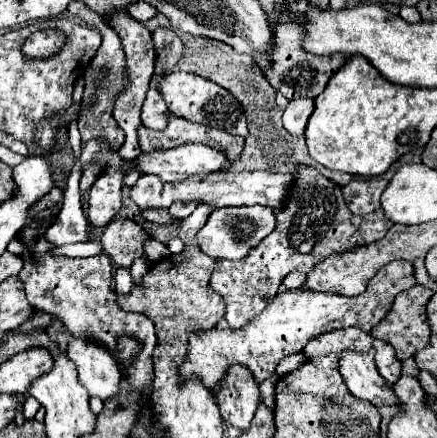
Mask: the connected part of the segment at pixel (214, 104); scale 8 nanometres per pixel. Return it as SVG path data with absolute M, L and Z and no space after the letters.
M173 71L161 81L161 93L173 115L181 115L189 121L227 131L231 135L247 137L247 121L245 121L243 107L239 105L239 101L235 101L235 97L227 89L219 87L217 83L211 83L209 79L203 79L195 73Z

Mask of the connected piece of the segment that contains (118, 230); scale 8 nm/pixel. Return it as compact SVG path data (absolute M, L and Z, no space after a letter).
M129 219L113 220L105 228L101 245L107 257L119 267L131 267L133 259L145 257L143 255L143 241L147 233L139 224Z

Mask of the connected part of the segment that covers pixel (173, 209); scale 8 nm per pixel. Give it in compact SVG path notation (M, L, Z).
M173 203L171 207L169 207L169 215L173 217L173 219L185 219L191 211L195 211L195 203L187 203L187 205L183 205L183 203Z

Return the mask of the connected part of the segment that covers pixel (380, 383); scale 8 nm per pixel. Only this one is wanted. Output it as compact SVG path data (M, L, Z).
M343 351L339 359L339 373L343 375L353 397L369 401L375 407L397 403L393 389L377 373L371 351Z

